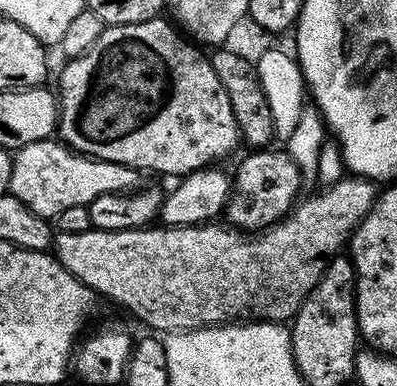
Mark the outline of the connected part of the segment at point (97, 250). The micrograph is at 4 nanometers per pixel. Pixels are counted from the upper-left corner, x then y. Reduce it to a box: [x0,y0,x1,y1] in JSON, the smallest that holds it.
[52,178,376,334]

